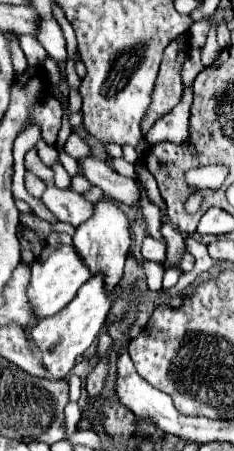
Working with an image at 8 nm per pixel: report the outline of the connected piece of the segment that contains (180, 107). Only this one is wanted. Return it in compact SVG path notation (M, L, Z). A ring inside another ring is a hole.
M183 88L183 98L181 102L165 116L161 116L151 130L147 132L147 142L149 144L157 144L161 138L167 138L169 142L175 144L183 144L189 140L187 136L187 128L189 128L189 108L193 103L192 88Z

